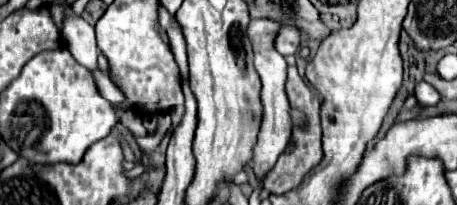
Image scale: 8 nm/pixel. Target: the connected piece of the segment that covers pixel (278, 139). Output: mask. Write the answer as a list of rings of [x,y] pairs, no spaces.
[[[250,20],[248,24],[248,38],[254,50],[254,66],[256,72],[260,74],[262,80],[262,124],[260,124],[260,132],[258,132],[258,140],[254,146],[254,156],[252,156],[252,170],[256,174],[256,178],[266,176],[278,156],[284,152],[288,140],[290,140],[290,132],[292,132],[292,124],[290,124],[290,104],[286,98],[286,90],[284,90],[284,82],[286,82],[286,60],[284,56],[280,56],[274,50],[274,36],[280,30],[280,24],[274,24],[272,20]]]

